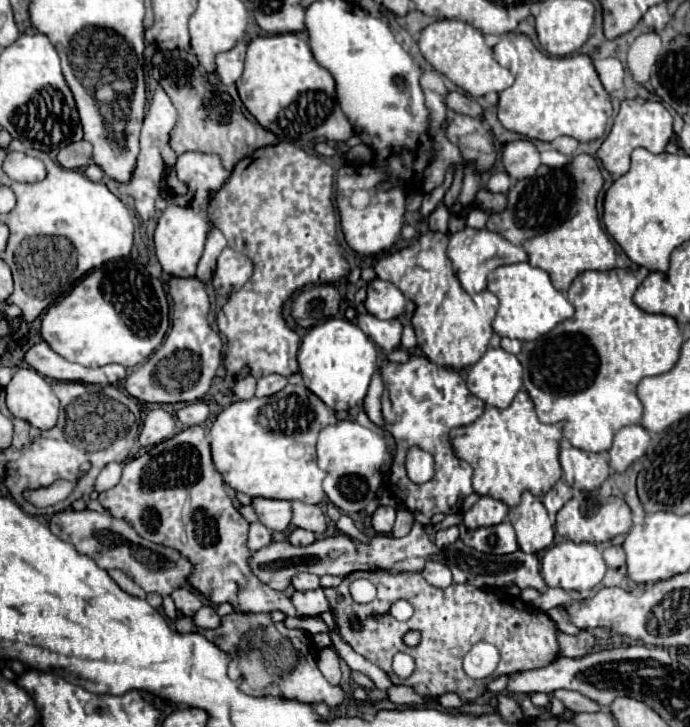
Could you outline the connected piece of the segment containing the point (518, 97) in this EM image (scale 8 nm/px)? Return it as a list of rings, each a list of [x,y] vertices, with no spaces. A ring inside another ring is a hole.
[[[515,31],[501,37],[493,55],[515,75],[515,83],[499,93],[497,115],[503,127],[539,141],[553,141],[555,137],[569,135],[587,143],[603,137],[613,107],[589,55],[575,53],[569,57],[549,57],[541,53],[527,35]]]

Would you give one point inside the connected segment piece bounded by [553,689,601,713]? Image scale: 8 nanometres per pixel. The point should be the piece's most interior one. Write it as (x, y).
(575, 701)

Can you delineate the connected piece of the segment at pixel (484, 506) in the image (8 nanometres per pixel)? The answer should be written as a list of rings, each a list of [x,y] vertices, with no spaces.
[[[481,497],[467,513],[465,513],[465,527],[467,529],[479,529],[479,527],[491,527],[493,523],[501,523],[507,519],[509,507],[493,497]]]

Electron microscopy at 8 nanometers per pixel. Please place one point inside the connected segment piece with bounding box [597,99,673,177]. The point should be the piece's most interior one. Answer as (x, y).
(647, 124)

